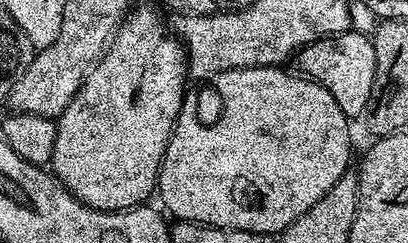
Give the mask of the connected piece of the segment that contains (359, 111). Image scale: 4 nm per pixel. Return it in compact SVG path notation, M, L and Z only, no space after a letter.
M348 29L340 35L330 35L324 39L306 43L305 46L299 48L297 58L303 66L301 71L306 78L315 80L325 89L329 89L329 93L333 93L333 101L341 105L341 113L345 113L348 117L355 117L355 115L362 116L366 112L369 105L369 93L373 93L373 77L377 73L375 44L370 34Z

